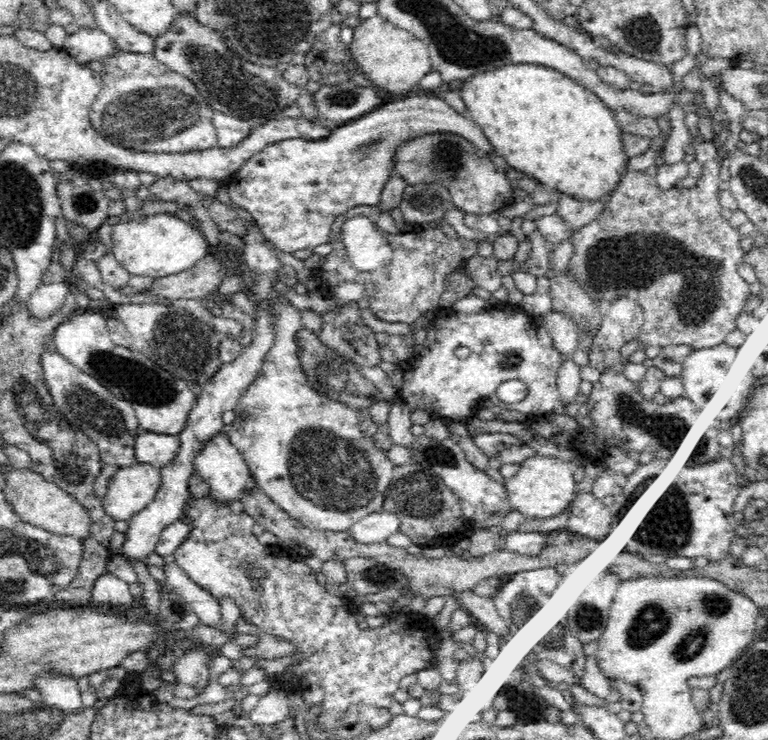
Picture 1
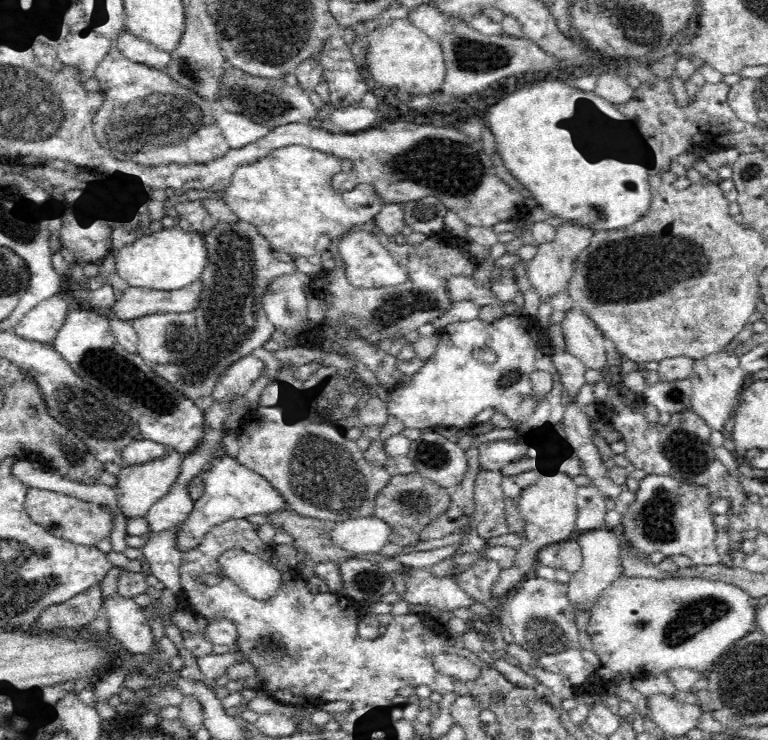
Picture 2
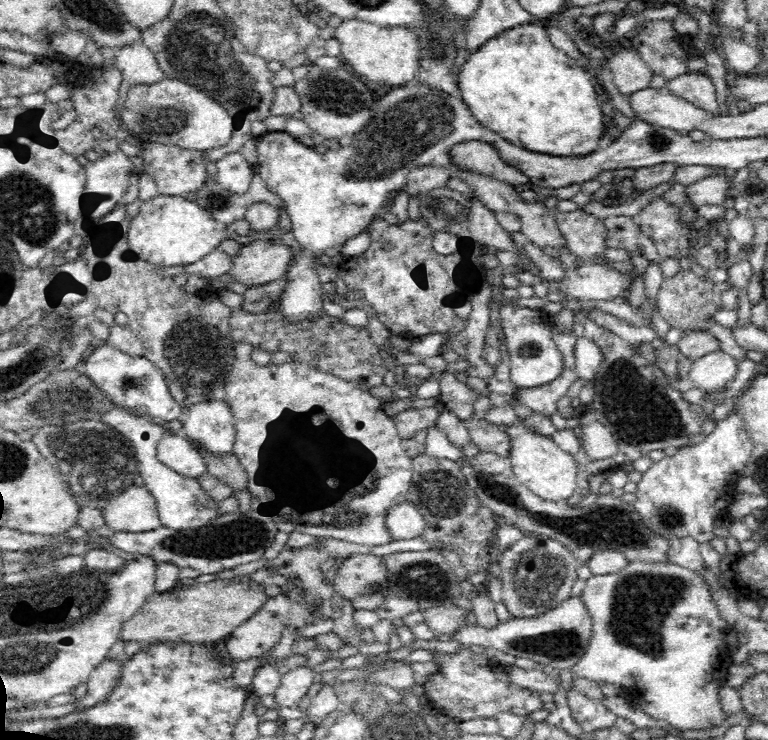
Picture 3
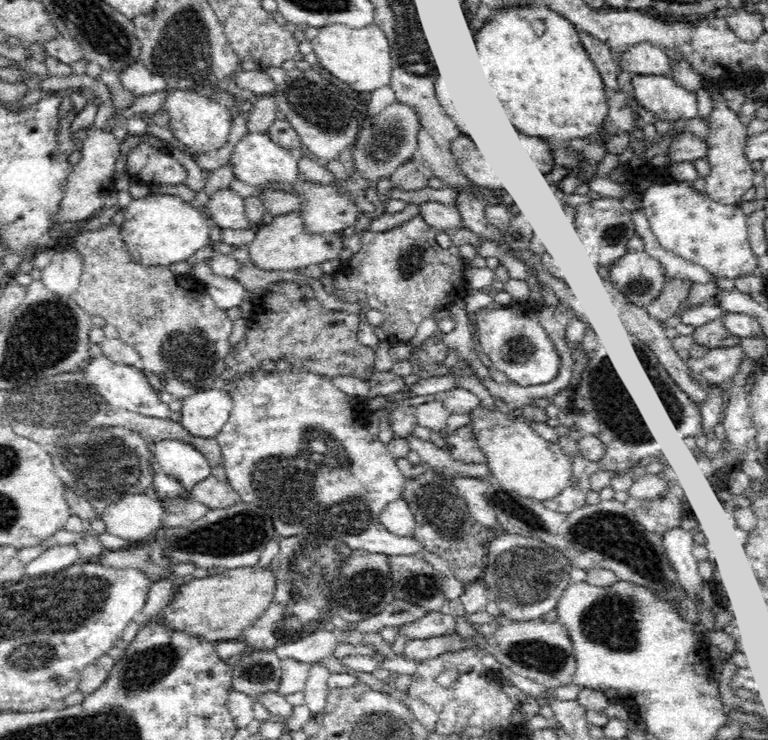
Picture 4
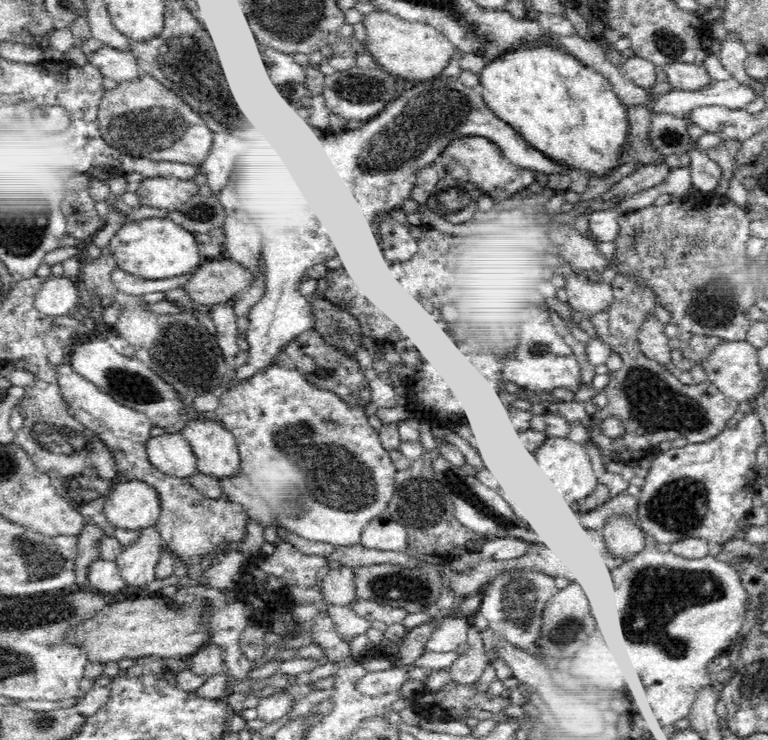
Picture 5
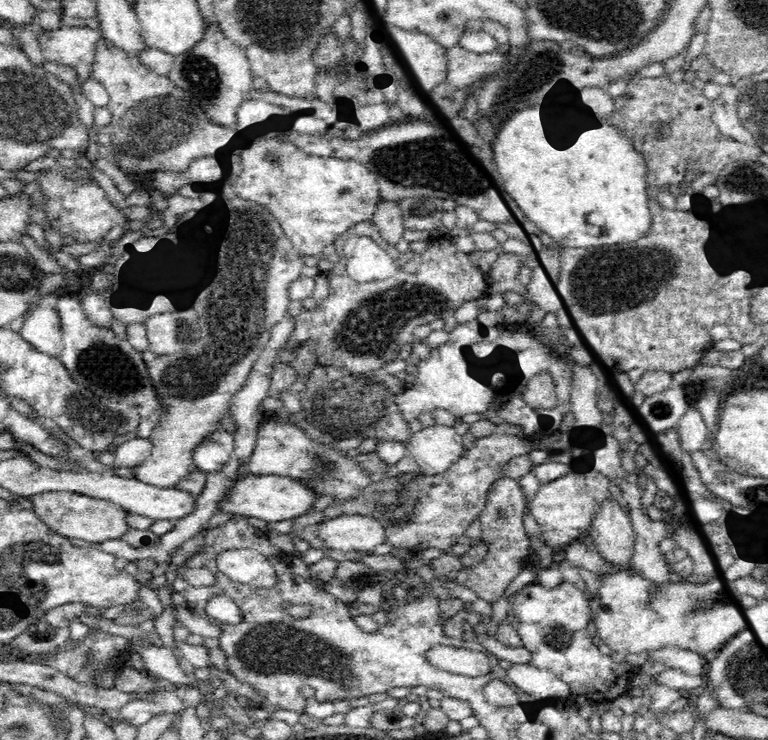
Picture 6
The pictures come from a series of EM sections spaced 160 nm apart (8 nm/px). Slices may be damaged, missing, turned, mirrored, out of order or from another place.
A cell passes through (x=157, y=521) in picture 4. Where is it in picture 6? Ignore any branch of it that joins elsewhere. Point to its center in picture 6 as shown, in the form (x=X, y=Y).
(x=245, y=295)

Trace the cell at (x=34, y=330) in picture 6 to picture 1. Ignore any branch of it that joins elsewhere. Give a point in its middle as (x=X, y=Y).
(x=50, y=298)

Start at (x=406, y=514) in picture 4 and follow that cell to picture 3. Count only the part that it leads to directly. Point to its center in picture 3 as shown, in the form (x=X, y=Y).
(x=405, y=522)

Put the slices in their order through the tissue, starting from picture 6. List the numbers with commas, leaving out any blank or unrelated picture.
6, 2, 1, 5, 3, 4

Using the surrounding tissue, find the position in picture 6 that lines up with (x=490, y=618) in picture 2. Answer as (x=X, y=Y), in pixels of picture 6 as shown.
(x=499, y=612)

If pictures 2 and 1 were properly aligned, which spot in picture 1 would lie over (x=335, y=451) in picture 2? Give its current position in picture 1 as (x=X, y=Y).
(x=331, y=448)

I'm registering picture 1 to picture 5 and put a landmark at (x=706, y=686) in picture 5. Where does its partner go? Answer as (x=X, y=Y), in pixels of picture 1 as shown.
(x=713, y=694)

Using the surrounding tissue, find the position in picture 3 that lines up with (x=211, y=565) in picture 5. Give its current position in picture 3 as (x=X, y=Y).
(x=216, y=562)

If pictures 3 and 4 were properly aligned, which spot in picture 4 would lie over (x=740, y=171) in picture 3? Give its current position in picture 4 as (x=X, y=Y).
(x=750, y=166)

